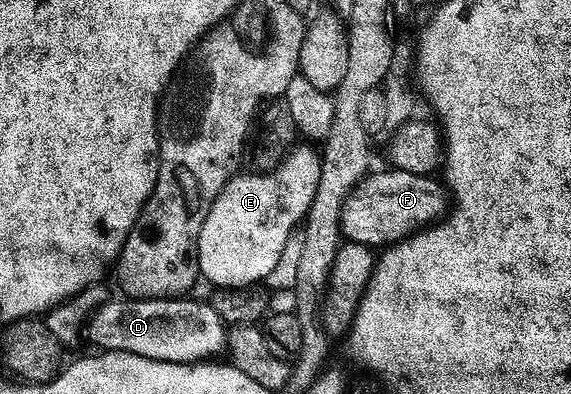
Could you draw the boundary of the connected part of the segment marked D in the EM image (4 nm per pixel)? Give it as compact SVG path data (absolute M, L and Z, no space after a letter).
M189 296L147 300L113 298L94 311L91 338L113 354L178 364L204 361L224 349L227 328L208 301L191 299Z

